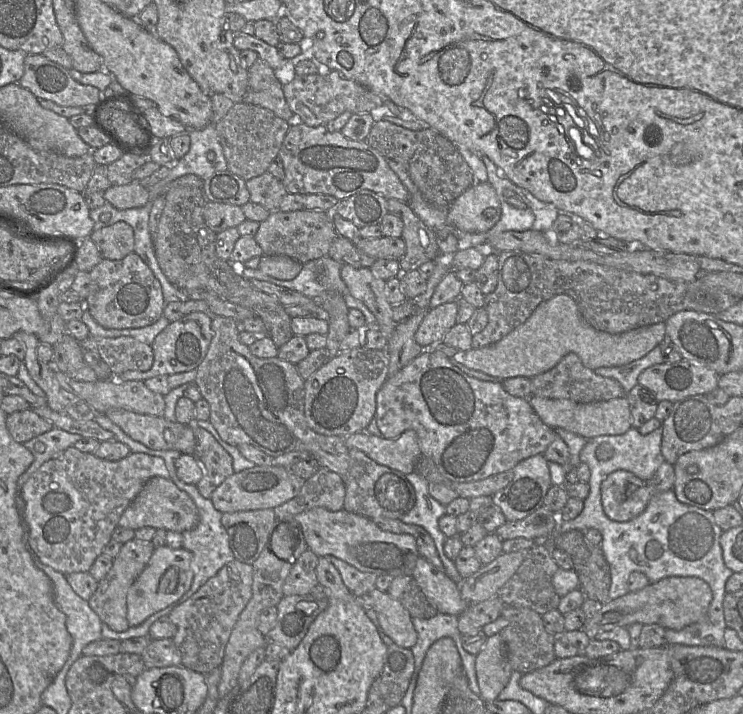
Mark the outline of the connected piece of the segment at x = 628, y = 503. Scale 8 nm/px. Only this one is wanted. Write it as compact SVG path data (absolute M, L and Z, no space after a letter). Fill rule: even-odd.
M662 463L655 475L643 480L626 470L610 473L601 483L601 501L605 514L613 521L625 522L641 514L655 495L671 490L675 482L674 465Z

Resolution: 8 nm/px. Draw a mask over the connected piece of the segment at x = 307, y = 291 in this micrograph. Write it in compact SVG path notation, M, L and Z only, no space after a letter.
M326 256L326 257L320 257L318 259L311 260L311 261L308 261L308 262L304 263L300 273L297 275L297 277L295 277L292 280L278 280L278 279L275 279L275 278L273 278L271 276L270 276L270 278L272 278L274 280L277 280L277 286L281 286L281 287L284 287L284 288L288 288L288 289L300 292L303 295L305 295L305 296L307 296L309 298L312 298L312 299L317 297L317 296L320 296L325 291L338 291L344 297L344 300L345 300L348 308L355 308L355 309L358 309L360 312L362 312L362 314L365 317L367 328L369 328L369 329L378 329L378 322L377 322L377 319L376 319L375 315L368 309L368 307L364 303L362 303L361 301L356 300L350 294L346 284L341 279L340 269L341 269L341 264L340 263L338 263L335 260L333 260L332 258Z

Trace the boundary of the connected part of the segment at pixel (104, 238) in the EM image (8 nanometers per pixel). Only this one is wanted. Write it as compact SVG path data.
M116 222L94 230L89 238L103 259L121 260L134 251L133 229L125 222Z

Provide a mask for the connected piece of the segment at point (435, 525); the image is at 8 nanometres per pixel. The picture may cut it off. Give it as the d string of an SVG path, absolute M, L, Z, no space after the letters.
M414 471L406 476L415 489L417 500L415 506L402 516L402 521L423 526L433 538L437 552L442 558L447 536L444 537L439 527L439 519L447 513L446 506L431 496L429 482L423 476Z

